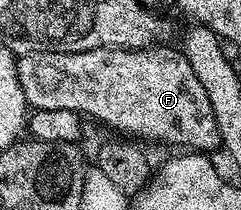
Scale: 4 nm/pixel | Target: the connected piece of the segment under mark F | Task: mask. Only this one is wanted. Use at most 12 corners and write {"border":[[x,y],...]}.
{"border":[[178,47],[18,57],[35,110],[211,154],[217,118]]}

